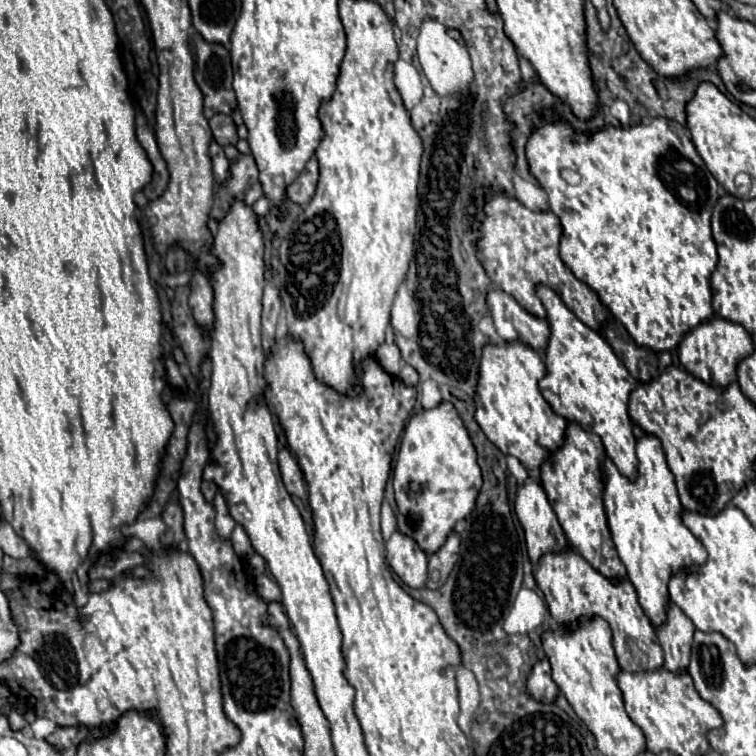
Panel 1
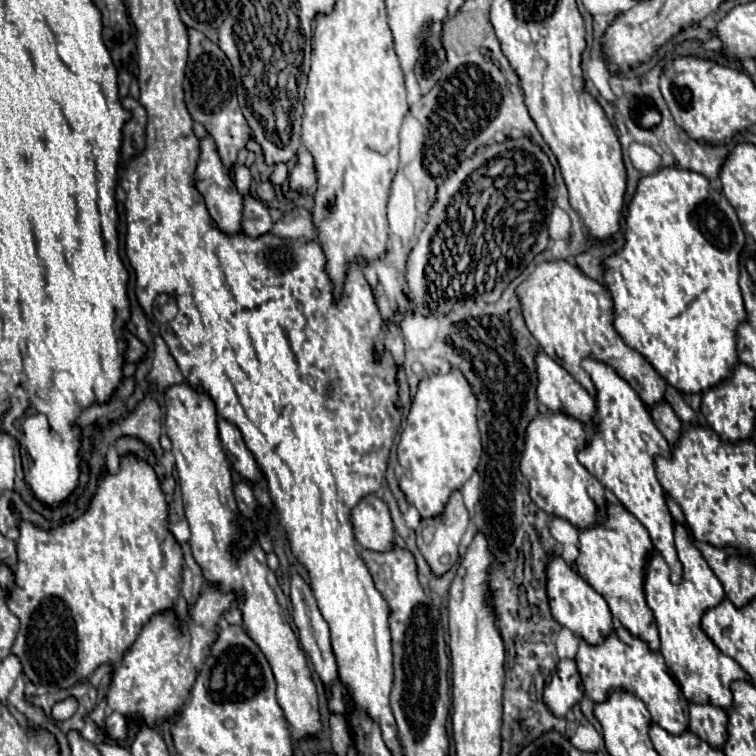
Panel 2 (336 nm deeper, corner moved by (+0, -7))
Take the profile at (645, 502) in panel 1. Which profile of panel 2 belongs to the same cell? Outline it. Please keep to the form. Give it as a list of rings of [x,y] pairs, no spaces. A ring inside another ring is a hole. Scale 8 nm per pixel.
[[[675,522],[675,548],[679,554],[679,562],[683,564],[683,580],[679,584],[671,582],[671,570],[657,550],[653,550],[645,562],[645,600],[655,616],[661,638],[661,654],[687,700],[709,702],[719,708],[729,708],[733,698],[729,684],[733,680],[749,680],[749,676],[739,668],[733,658],[725,656],[707,638],[699,624],[703,612],[723,600],[723,584],[713,574],[701,552],[695,548],[689,528],[681,522]]]

